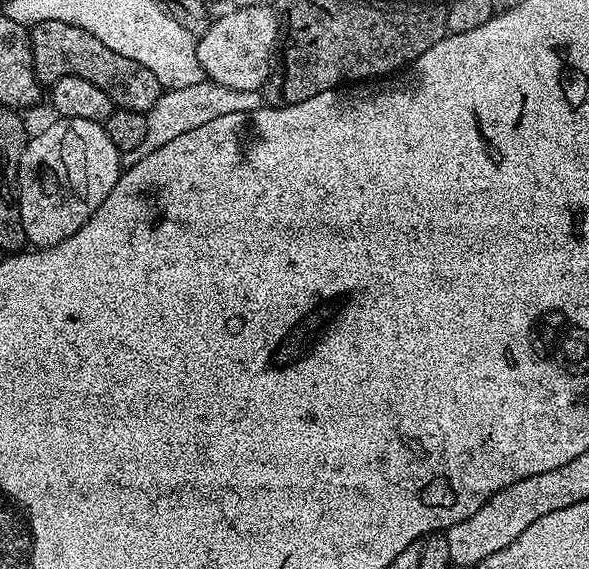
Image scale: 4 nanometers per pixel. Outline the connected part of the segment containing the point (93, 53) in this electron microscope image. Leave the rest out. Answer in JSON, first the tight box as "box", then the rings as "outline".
{"box":[30,22,163,113],"outline":[[[41,22],[30,29],[33,68],[43,84],[52,84],[61,77],[79,77],[92,82],[112,98],[117,108],[147,113],[163,93],[161,83],[151,70],[118,54],[87,30],[70,23]]]}

